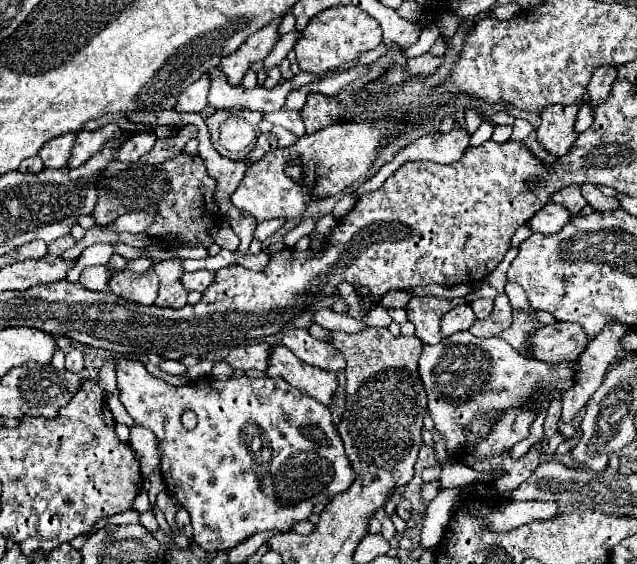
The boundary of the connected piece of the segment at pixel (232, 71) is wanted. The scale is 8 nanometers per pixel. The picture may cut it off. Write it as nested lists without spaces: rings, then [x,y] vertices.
[[[282,18],[272,20],[272,24],[252,34],[252,38],[246,40],[232,56],[226,56],[222,60],[220,68],[226,74],[230,84],[240,84],[244,74],[250,70],[250,66],[256,62],[262,62],[272,52],[274,44],[280,40],[280,34],[278,34],[280,24],[282,24]]]

